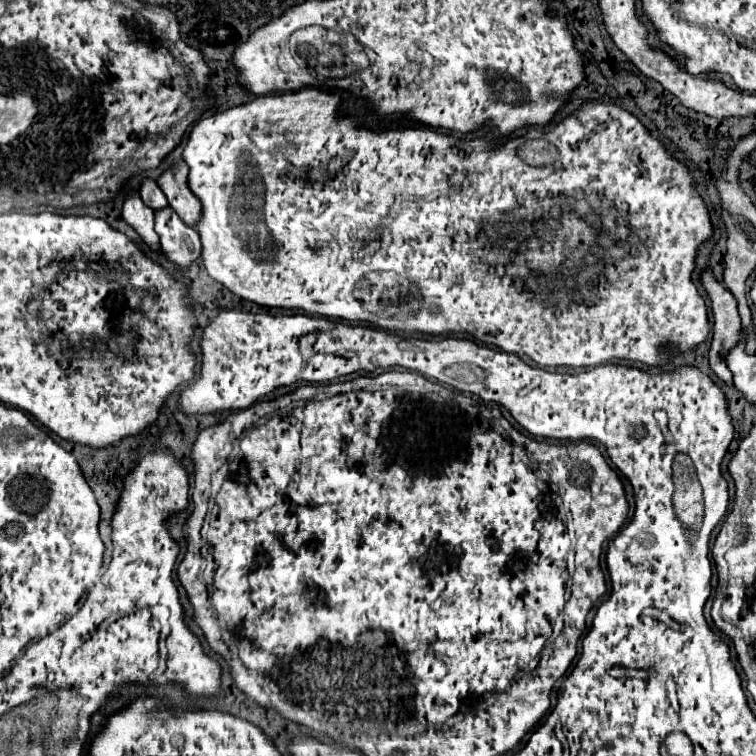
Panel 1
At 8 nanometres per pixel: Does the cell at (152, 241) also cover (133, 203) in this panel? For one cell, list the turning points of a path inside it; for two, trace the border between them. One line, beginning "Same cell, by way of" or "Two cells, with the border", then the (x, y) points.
Same cell, by way of (137, 207)

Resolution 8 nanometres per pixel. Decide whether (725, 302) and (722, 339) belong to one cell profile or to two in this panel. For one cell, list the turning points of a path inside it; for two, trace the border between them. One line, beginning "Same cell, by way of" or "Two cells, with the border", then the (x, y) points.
Same cell, by way of (721, 321)

